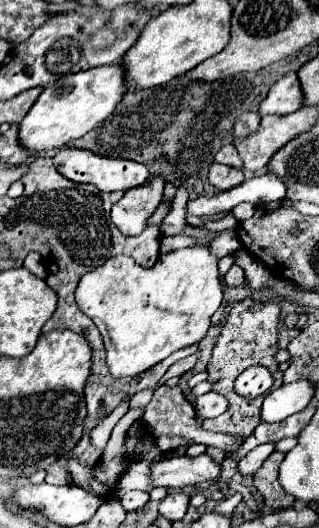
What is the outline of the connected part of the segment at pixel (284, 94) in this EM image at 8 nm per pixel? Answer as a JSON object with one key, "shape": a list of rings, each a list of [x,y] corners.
{"shape":[[[292,72],[278,80],[266,94],[266,98],[260,104],[260,116],[274,114],[274,116],[284,116],[290,112],[296,112],[302,104],[302,90],[298,76]]]}

